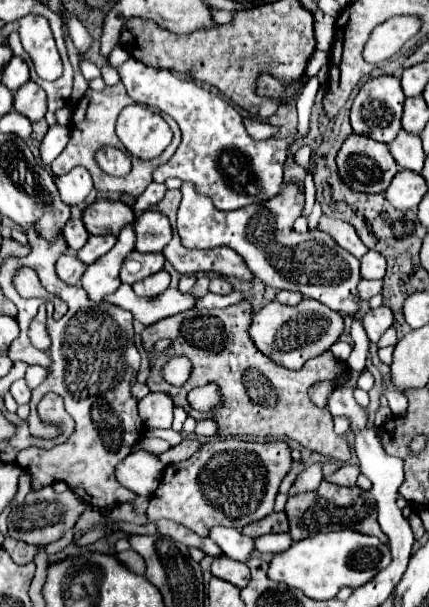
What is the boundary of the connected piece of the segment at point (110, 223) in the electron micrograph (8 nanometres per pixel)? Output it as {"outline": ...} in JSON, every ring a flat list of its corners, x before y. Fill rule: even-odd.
{"outline":[[100,199,84,209,82,221,90,235,118,235,124,225,134,221,134,211,122,201]]}

